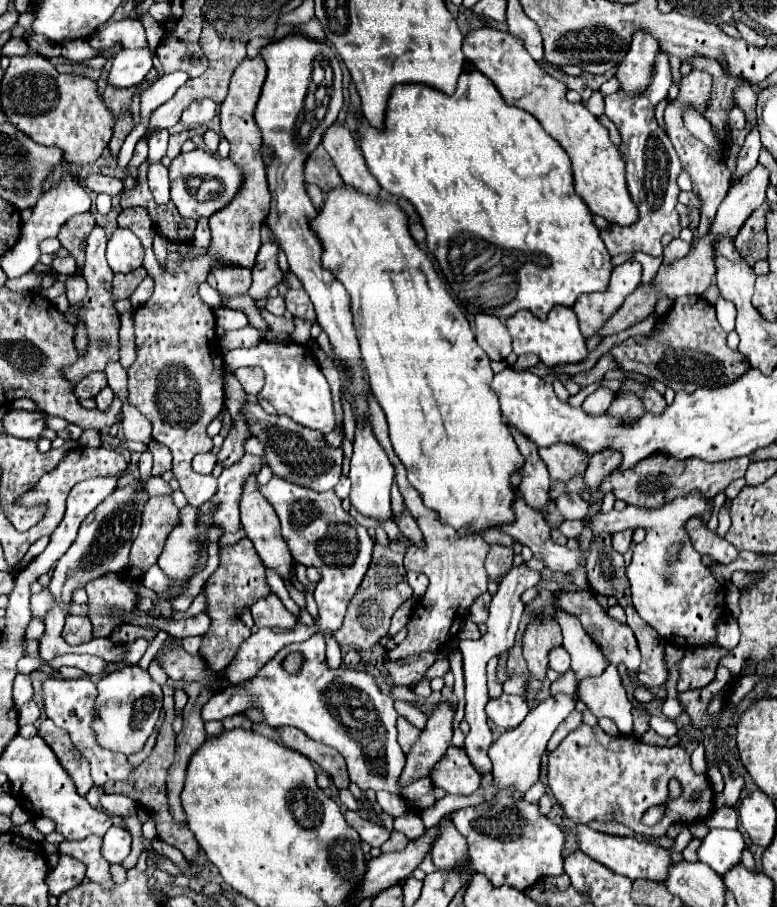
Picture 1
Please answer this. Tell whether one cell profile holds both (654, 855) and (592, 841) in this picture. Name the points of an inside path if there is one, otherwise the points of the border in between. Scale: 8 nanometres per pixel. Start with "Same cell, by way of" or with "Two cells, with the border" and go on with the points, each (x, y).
Same cell, by way of (623, 852)

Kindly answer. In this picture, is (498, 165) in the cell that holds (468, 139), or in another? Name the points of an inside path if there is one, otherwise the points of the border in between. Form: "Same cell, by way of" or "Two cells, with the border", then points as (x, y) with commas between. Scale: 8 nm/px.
Same cell, by way of (480, 160)

